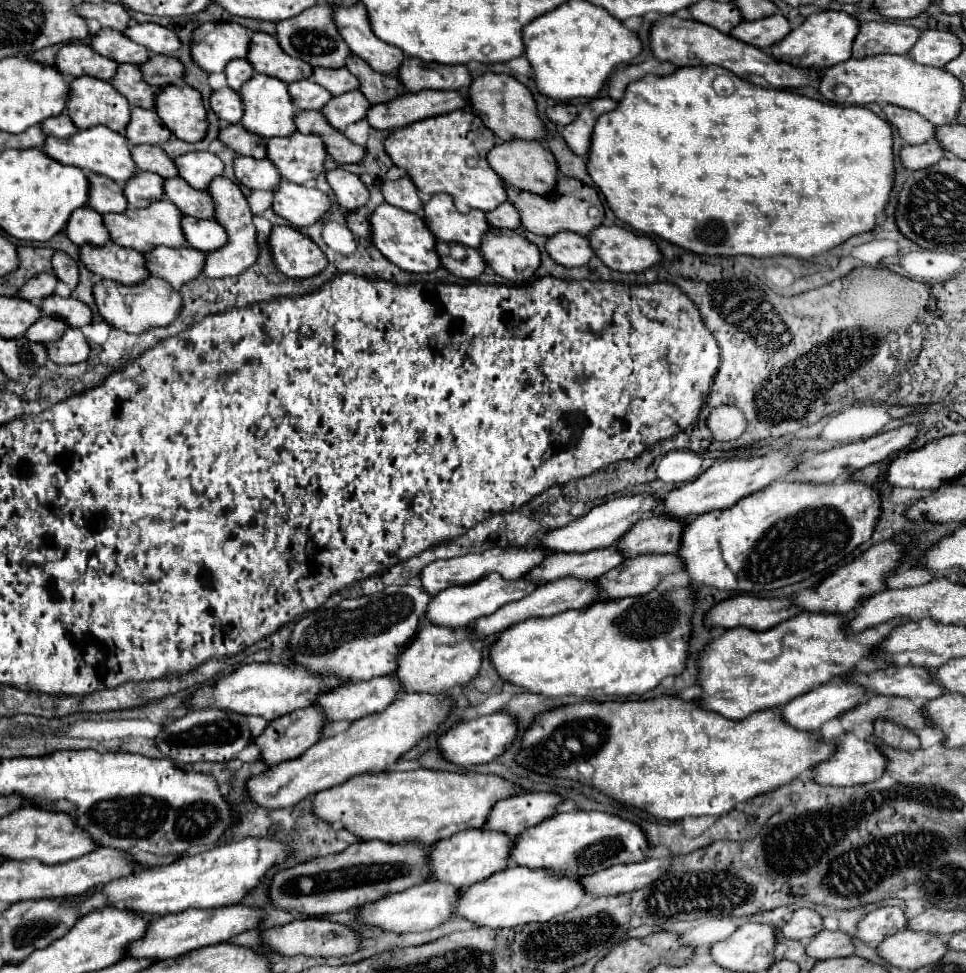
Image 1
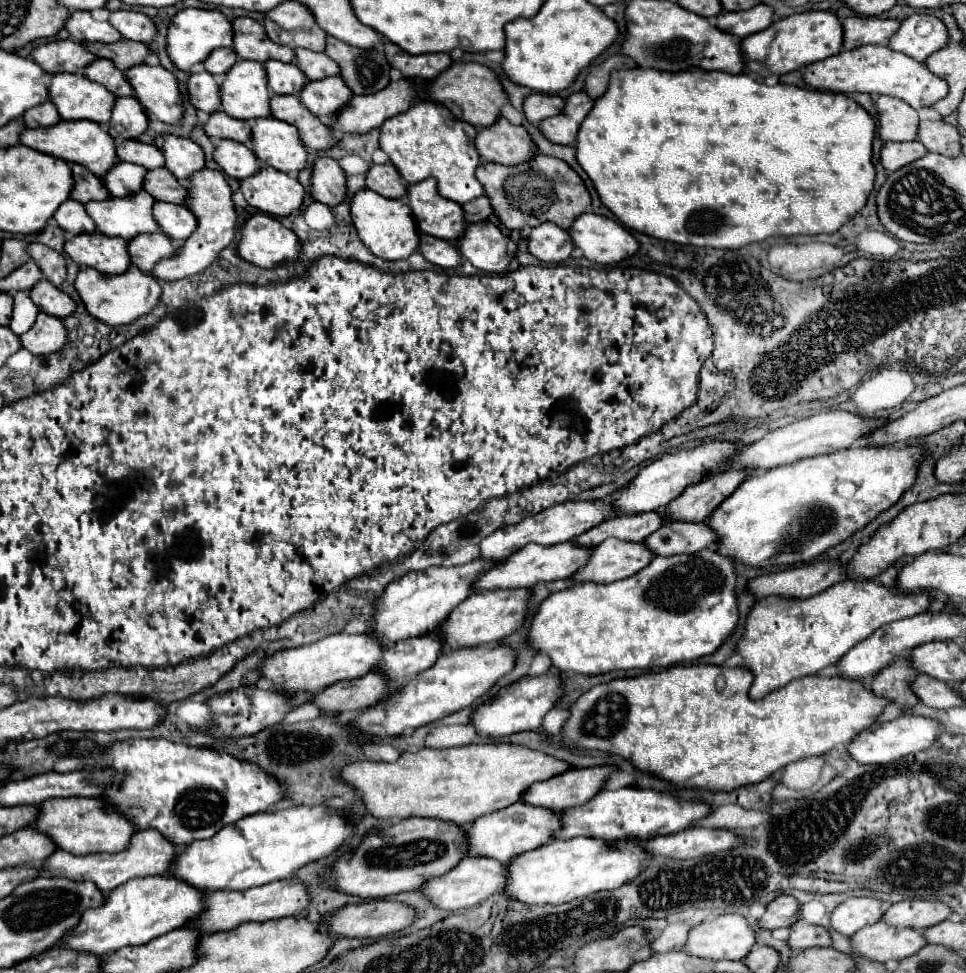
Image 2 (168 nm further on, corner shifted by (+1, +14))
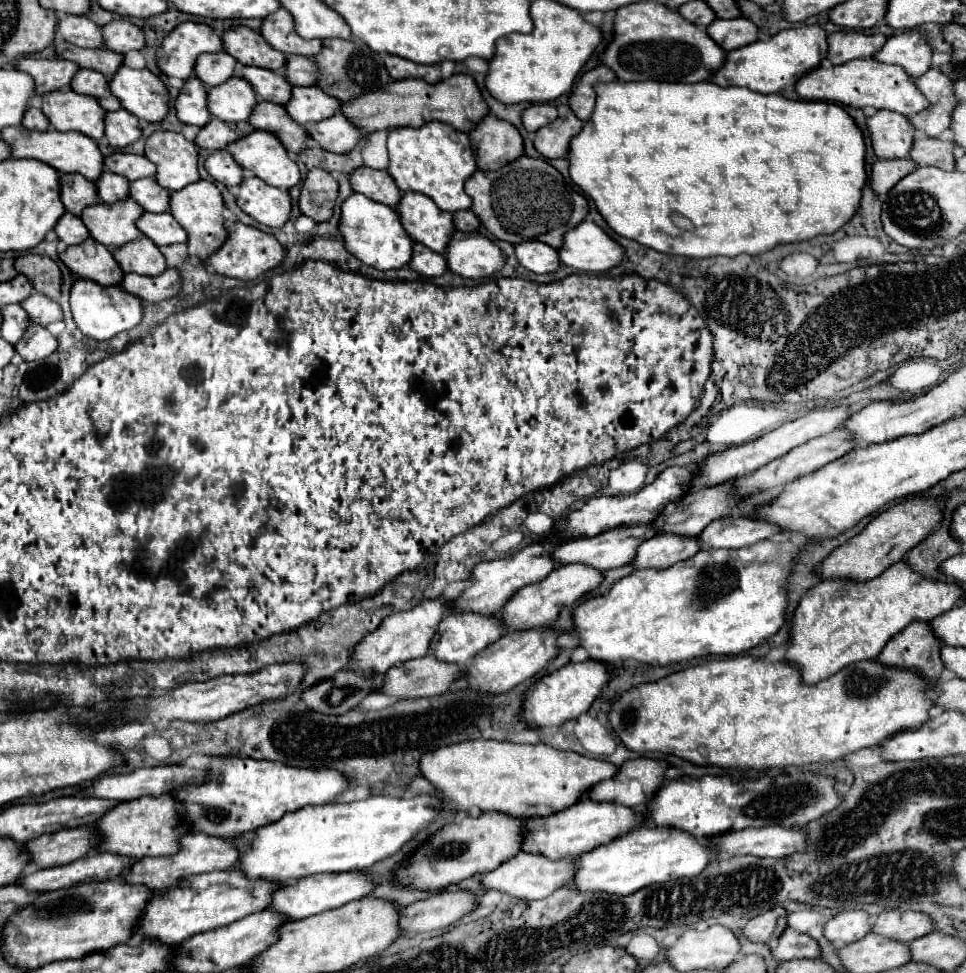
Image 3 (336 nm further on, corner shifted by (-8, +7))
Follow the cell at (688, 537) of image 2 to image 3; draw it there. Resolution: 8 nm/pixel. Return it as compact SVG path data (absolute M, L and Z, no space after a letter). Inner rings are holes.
M751 517L743 519L715 519L711 521L699 535L697 541L701 549L741 549L751 547L751 543L771 539L779 533L777 527L771 527L771 523L757 521Z

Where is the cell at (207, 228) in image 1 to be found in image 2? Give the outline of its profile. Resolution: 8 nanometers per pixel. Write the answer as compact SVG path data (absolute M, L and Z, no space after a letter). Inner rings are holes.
M156 202L152 216L166 236L180 242L184 242L196 228L196 216L184 204Z

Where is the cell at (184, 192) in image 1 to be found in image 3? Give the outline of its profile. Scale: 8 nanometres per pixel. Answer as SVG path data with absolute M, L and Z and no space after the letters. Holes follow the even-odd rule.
M153 177L131 181L131 197L151 213L165 213L169 211L169 197L171 191L161 187Z

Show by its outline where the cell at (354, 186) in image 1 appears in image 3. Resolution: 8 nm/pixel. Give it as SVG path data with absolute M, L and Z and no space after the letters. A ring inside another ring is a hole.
M311 169L301 189L299 207L303 215L317 221L329 221L333 217L335 199L339 193L339 183L325 169Z

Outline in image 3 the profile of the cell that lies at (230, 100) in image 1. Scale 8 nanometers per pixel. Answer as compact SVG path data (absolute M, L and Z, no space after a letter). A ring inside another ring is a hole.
M189 77L181 95L175 101L177 117L185 125L207 125L211 121L211 113L207 109L207 87L197 77Z

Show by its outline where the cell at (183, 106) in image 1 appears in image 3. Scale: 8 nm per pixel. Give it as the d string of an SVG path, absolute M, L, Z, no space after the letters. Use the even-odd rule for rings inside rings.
M123 65L115 77L111 79L111 91L115 93L115 97L123 103L123 109L127 109L129 113L133 113L135 117L139 117L141 121L149 121L149 123L159 123L167 117L169 113L169 89L167 85L149 69L131 69L127 65Z

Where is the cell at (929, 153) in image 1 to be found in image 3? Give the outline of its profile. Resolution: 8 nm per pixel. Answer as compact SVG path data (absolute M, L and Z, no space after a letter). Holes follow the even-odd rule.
M879 159L873 165L871 185L877 191L877 195L887 195L897 181L901 181L905 175L913 173L917 169L917 163L913 159Z

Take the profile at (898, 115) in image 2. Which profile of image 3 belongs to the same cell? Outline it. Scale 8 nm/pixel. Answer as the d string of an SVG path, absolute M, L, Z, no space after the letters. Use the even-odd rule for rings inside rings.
M877 111L867 121L873 149L881 159L903 159L909 155L915 139L911 121L895 111Z

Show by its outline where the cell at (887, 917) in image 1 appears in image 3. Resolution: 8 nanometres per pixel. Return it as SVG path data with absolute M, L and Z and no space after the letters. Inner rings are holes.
M863 909L841 911L825 925L825 937L837 945L849 945L867 933L871 933L871 919Z

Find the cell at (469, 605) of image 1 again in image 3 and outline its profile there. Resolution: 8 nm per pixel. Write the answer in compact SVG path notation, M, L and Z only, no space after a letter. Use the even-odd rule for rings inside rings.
M639 525L639 527L619 527L619 529L611 529L607 533L595 535L595 537L581 537L575 541L567 541L563 545L559 545L553 553L551 559L557 565L573 565L573 563L583 563L589 565L597 571L607 571L607 569L615 569L615 567L623 567L627 565L633 555L635 555L635 547L639 547L639 543L643 543L645 539L653 537L655 533L649 529L649 525Z

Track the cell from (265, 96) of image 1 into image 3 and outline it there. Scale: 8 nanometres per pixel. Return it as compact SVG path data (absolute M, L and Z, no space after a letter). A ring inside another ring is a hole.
M231 77L219 87L209 89L209 111L227 123L249 121L257 103L257 93L243 77Z

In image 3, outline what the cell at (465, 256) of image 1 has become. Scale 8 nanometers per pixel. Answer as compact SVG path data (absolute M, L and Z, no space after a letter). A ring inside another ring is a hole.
M415 243L415 251L413 251L413 259L411 259L411 269L415 269L417 273L421 273L423 277L439 277L445 271L449 271L447 261L441 253L431 251L429 247L425 247L423 243Z

